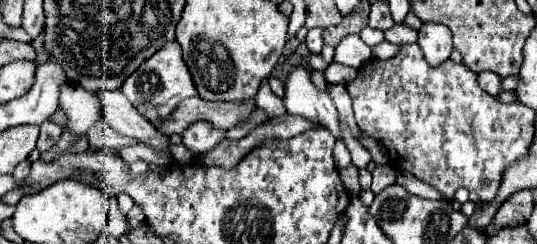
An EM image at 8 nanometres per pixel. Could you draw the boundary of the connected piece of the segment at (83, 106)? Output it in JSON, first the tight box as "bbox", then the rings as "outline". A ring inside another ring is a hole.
{"bbox":[59,82,103,136],"outline":[[[67,82],[59,88],[59,108],[63,110],[67,122],[65,128],[73,130],[75,136],[87,136],[89,128],[103,120],[103,104],[95,92],[83,86],[69,86]]]}

